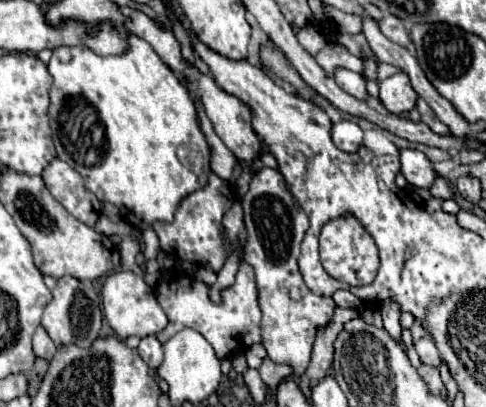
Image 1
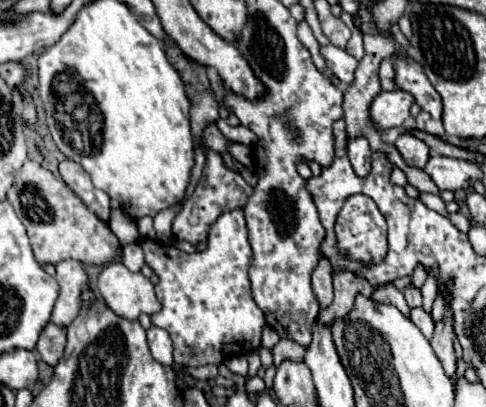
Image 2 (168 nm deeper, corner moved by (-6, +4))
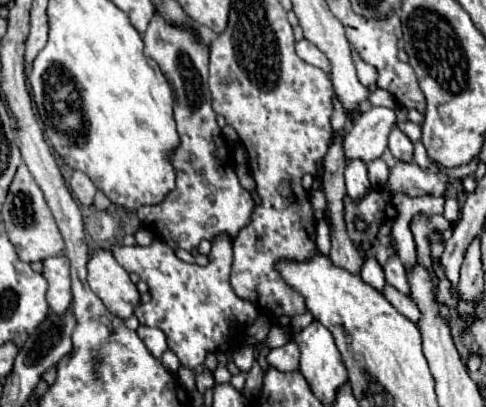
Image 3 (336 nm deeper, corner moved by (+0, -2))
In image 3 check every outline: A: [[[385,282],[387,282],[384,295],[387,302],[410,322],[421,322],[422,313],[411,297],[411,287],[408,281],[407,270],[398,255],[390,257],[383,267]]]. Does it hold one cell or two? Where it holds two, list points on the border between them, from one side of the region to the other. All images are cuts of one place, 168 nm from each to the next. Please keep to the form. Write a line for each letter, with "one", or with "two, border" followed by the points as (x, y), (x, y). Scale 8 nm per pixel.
A: two, border (387, 284), (393, 286), (401, 293), (410, 296)

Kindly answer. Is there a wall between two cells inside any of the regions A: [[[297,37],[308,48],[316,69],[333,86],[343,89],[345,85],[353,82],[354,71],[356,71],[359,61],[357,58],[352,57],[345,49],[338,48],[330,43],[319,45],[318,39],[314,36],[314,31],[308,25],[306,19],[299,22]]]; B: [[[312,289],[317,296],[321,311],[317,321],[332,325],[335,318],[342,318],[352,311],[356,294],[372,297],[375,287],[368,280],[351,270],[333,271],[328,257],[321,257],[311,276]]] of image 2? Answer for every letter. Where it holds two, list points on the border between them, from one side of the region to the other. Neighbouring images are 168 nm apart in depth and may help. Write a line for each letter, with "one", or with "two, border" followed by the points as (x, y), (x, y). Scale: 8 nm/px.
A: two, border (319, 45), (319, 54), (324, 63), (344, 85)
B: two, border (333, 271), (332, 301), (321, 310)

